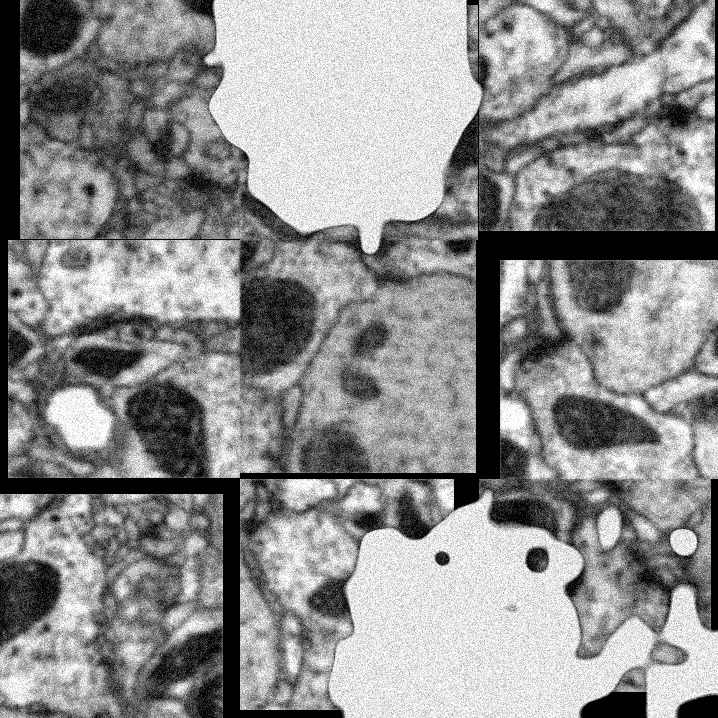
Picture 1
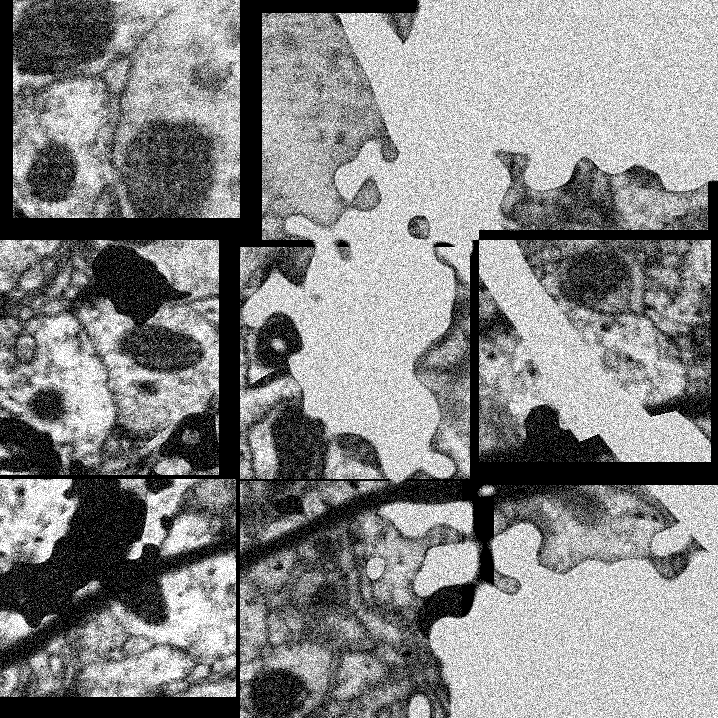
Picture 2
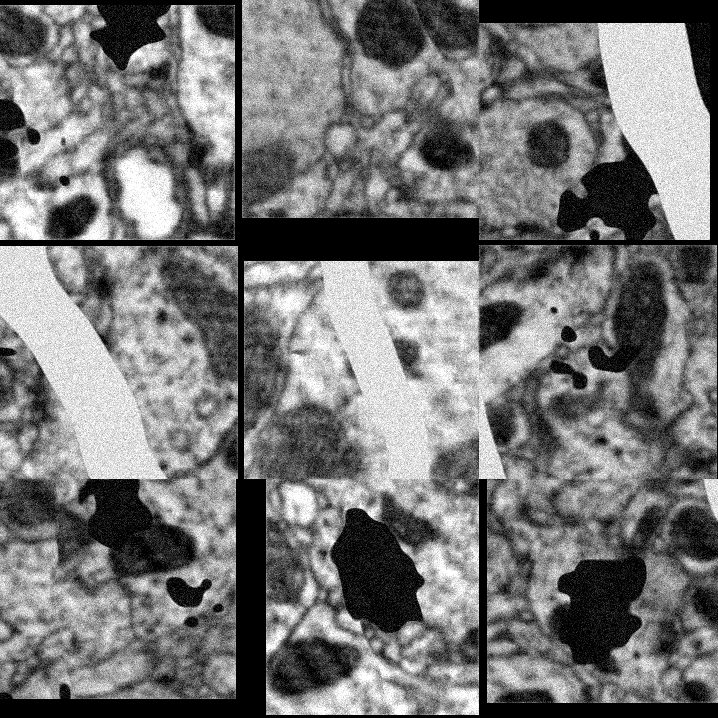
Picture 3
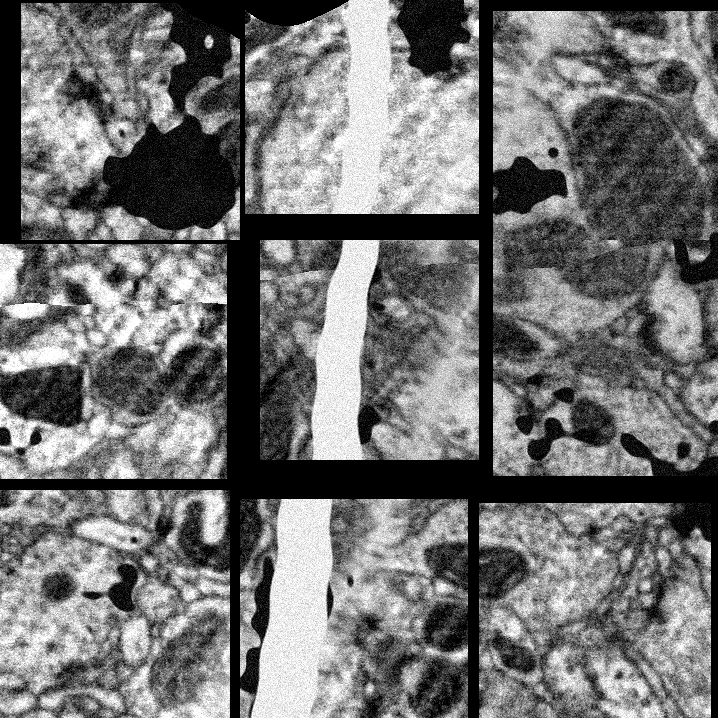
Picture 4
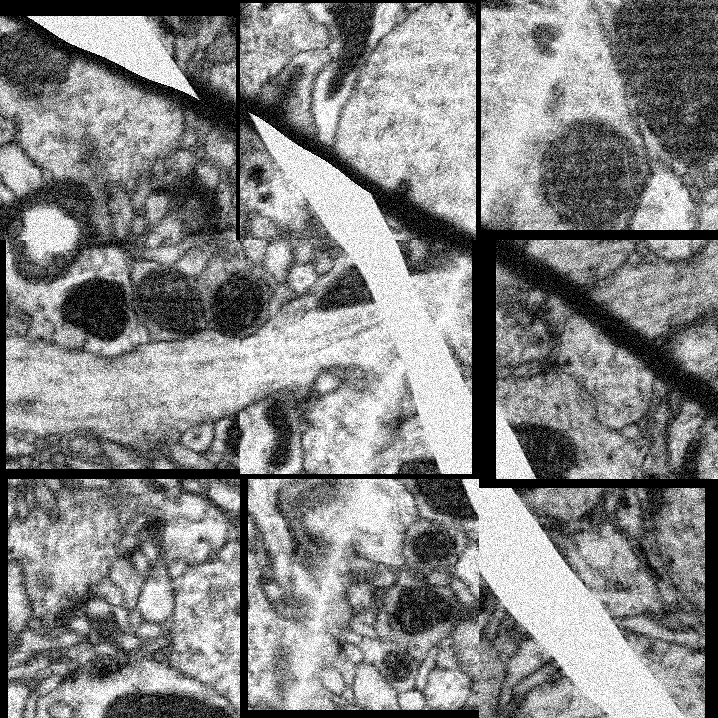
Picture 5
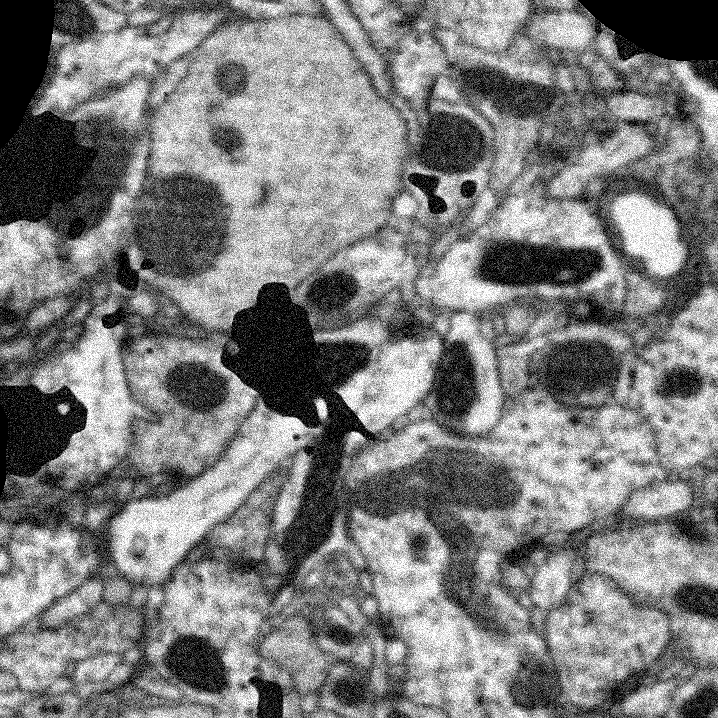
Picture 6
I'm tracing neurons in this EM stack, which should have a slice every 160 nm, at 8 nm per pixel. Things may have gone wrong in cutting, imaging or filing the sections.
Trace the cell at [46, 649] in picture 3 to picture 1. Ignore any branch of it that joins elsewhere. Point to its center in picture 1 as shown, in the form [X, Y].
[162, 233]

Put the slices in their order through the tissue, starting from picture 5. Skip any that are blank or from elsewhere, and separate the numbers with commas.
5, 4, 3, 6, 2, 1

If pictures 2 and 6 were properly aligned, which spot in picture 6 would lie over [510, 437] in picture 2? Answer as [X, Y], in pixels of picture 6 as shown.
[518, 479]

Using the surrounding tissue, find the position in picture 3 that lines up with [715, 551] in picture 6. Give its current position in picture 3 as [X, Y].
[452, 496]

